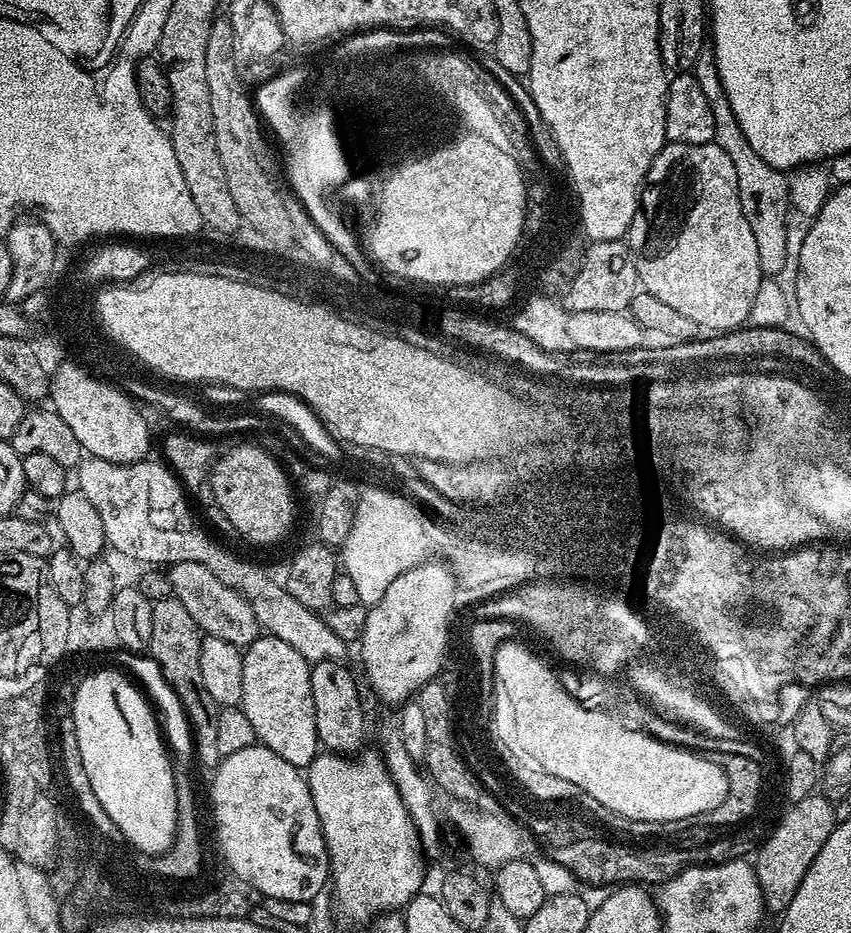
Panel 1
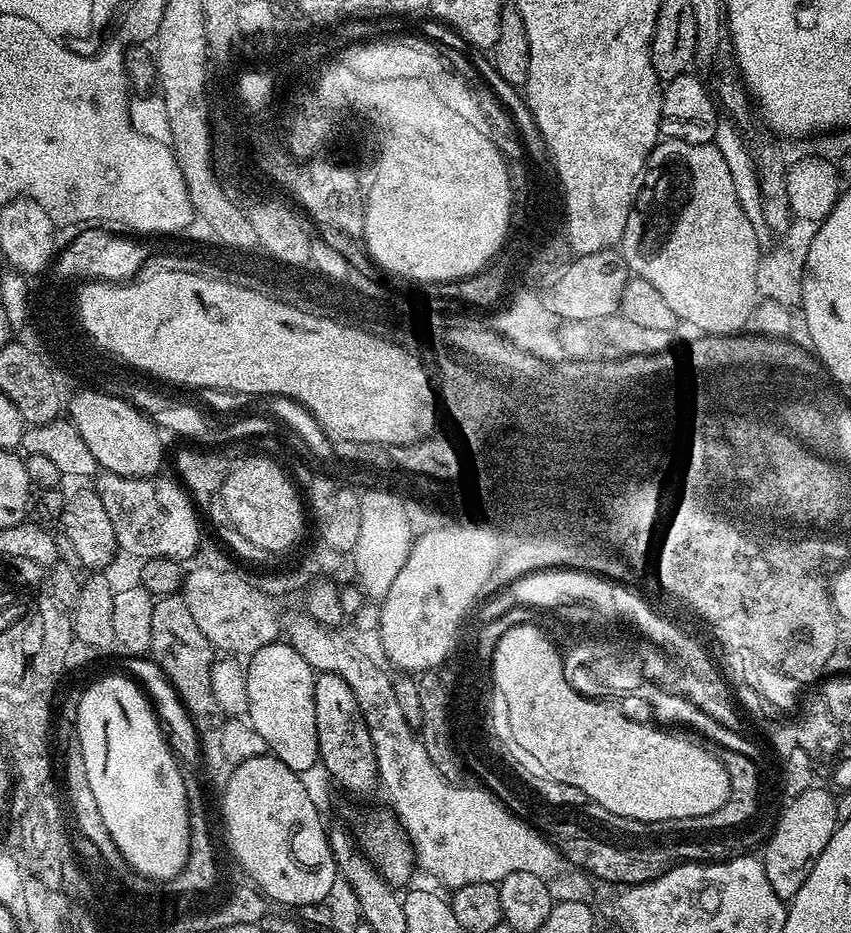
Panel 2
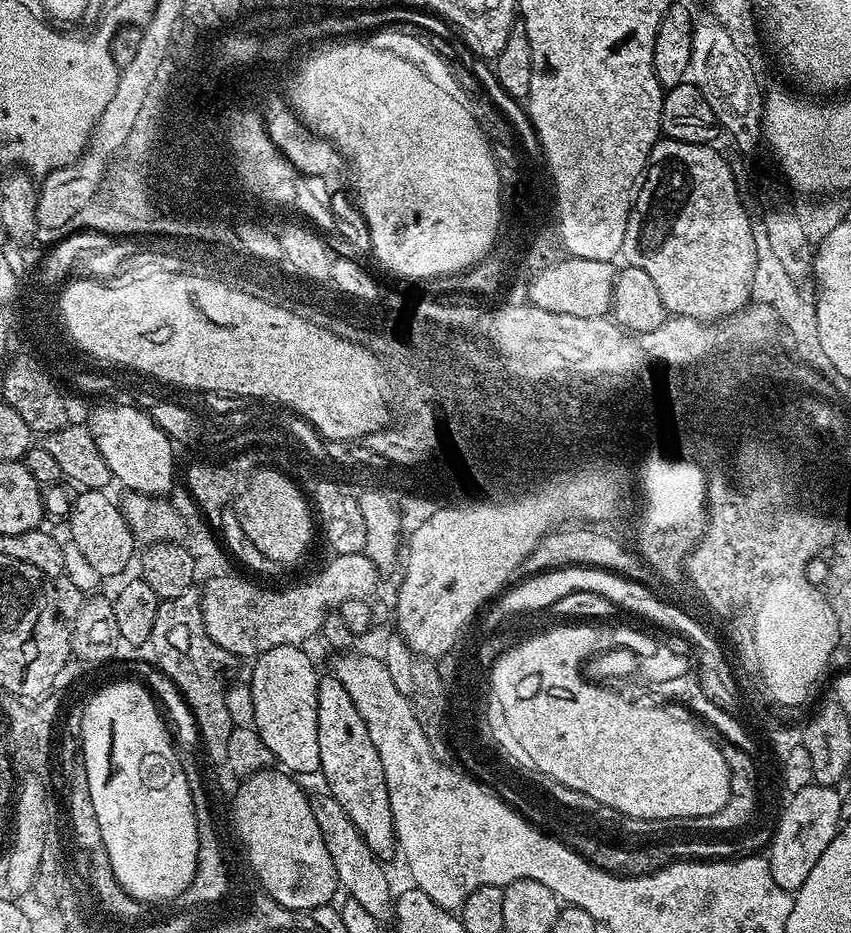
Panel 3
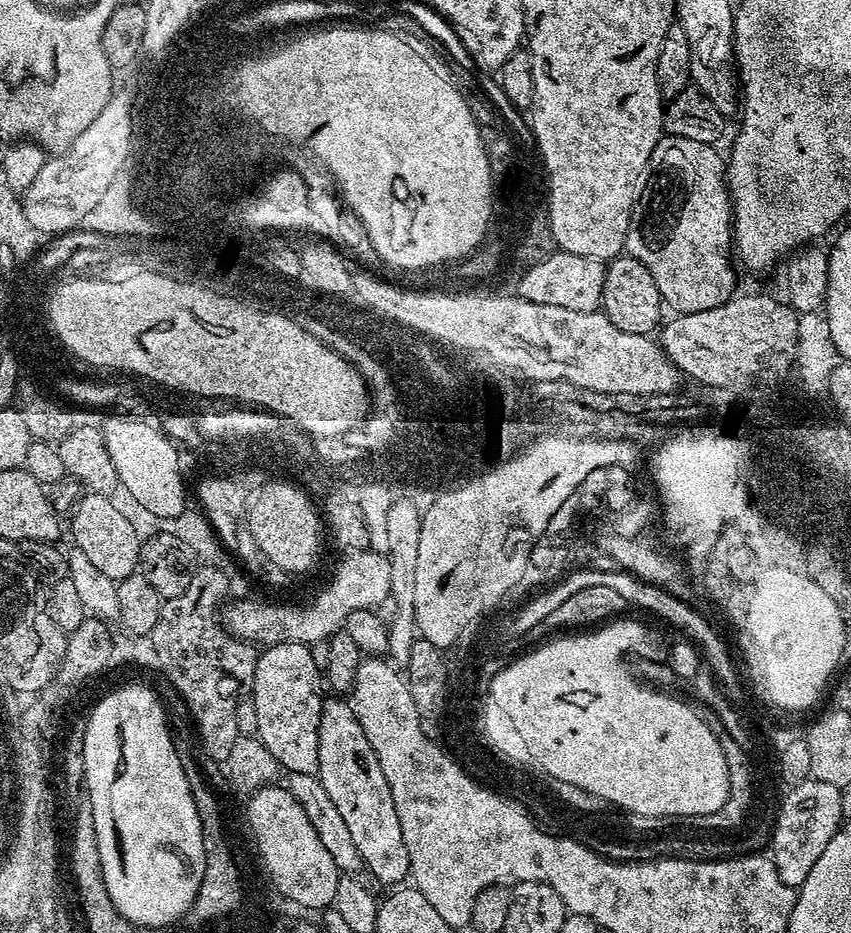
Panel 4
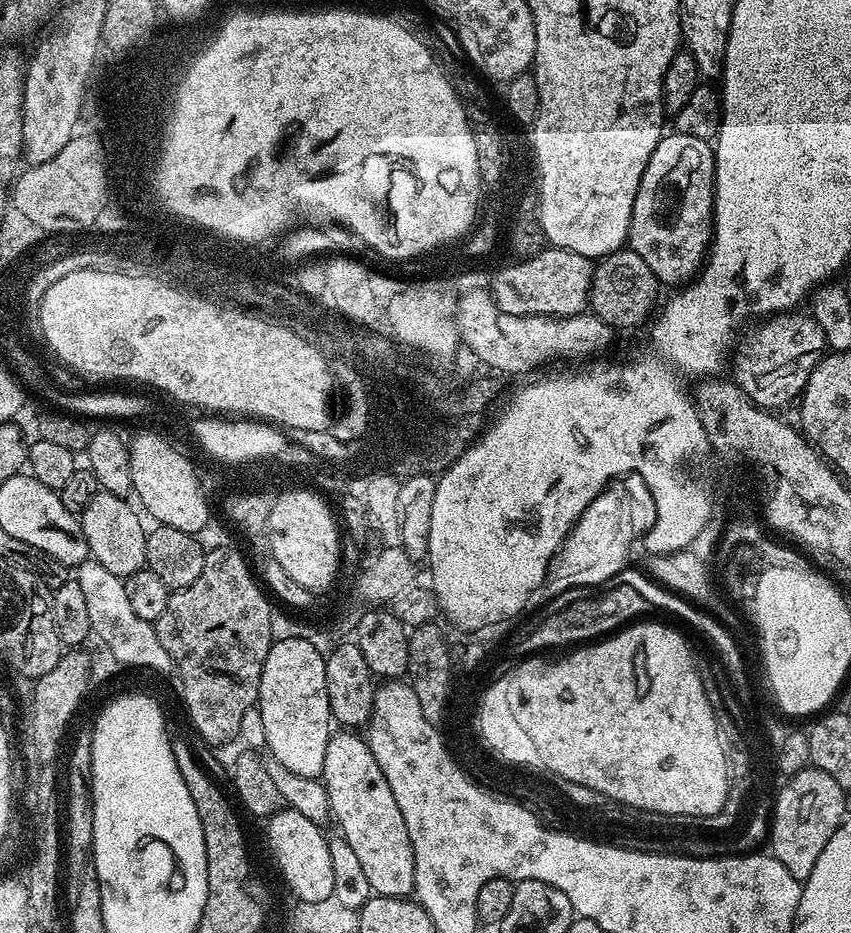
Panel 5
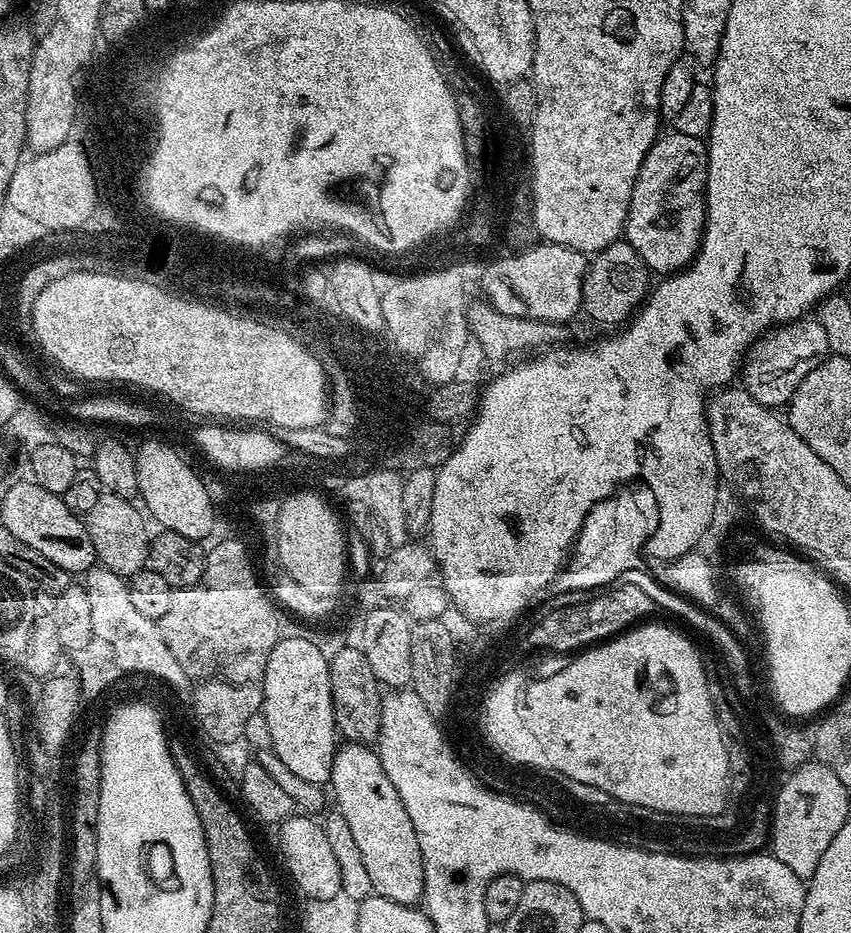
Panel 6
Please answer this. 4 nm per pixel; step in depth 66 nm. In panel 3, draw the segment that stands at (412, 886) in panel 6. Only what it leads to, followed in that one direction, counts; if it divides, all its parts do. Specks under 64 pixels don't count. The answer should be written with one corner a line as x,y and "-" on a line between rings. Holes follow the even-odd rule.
331,674
321,675
318,686
318,750
320,751
319,775
328,783
327,795
333,796
350,814
350,822
358,826
358,834
370,846
375,856
387,858
397,851
394,818
386,790
386,774
382,774
382,758
370,742
366,722
354,706
354,698
346,694
346,686

